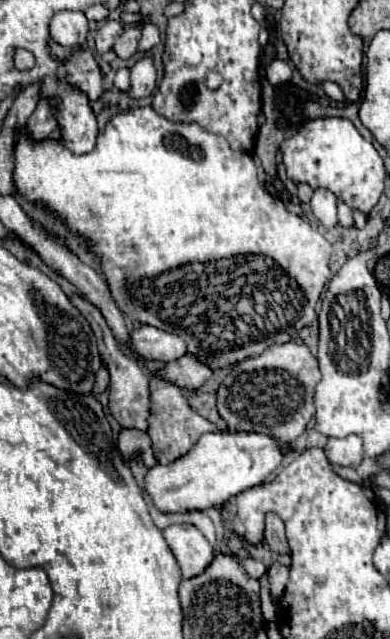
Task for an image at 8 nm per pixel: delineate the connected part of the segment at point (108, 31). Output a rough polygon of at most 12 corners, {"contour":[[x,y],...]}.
{"contour":[[104,21],[96,35],[96,49],[110,51],[124,27],[120,21]]}

